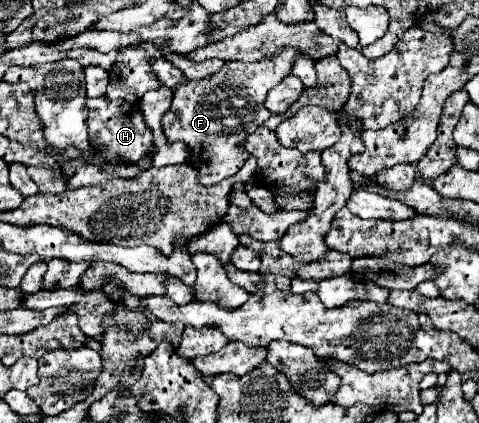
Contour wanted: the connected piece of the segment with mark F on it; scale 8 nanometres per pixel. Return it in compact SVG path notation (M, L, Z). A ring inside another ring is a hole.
M279 48L275 56L265 56L253 64L225 62L223 68L203 80L185 80L175 88L169 112L163 116L163 132L169 142L185 142L191 148L191 158L199 164L199 184L213 186L233 176L249 158L239 142L259 128L271 112L265 108L267 92L279 84L289 72L291 64L301 56L295 48Z

